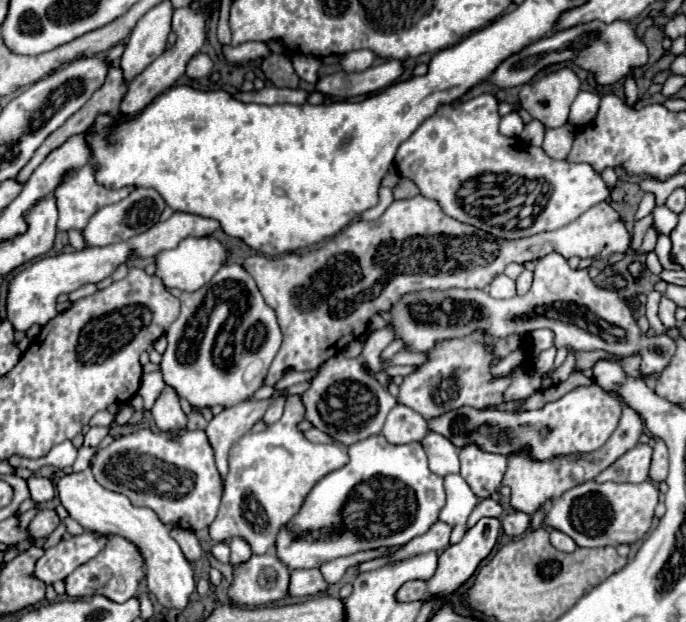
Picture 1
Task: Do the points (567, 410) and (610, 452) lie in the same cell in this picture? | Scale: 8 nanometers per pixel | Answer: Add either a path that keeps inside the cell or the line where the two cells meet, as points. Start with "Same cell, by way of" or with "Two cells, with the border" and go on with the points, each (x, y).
Two cells, with the border (540, 460), (551, 460), (554, 456), (588, 454), (588, 452), (594, 452), (594, 450), (601, 448), (617, 428), (623, 412), (622, 405), (616, 397)

